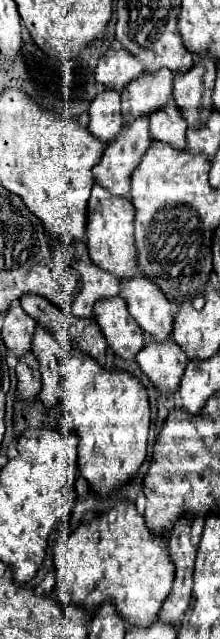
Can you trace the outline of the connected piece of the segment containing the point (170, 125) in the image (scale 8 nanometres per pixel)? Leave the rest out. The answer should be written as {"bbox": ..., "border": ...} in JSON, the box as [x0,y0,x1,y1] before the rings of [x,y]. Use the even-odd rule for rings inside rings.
{"bbox":[150,101,188,149],"border":[[[168,101],[160,113],[152,113],[150,117],[150,135],[158,141],[168,141],[176,149],[186,147],[186,127],[188,123],[180,117],[180,109],[176,109],[174,101]]]}

